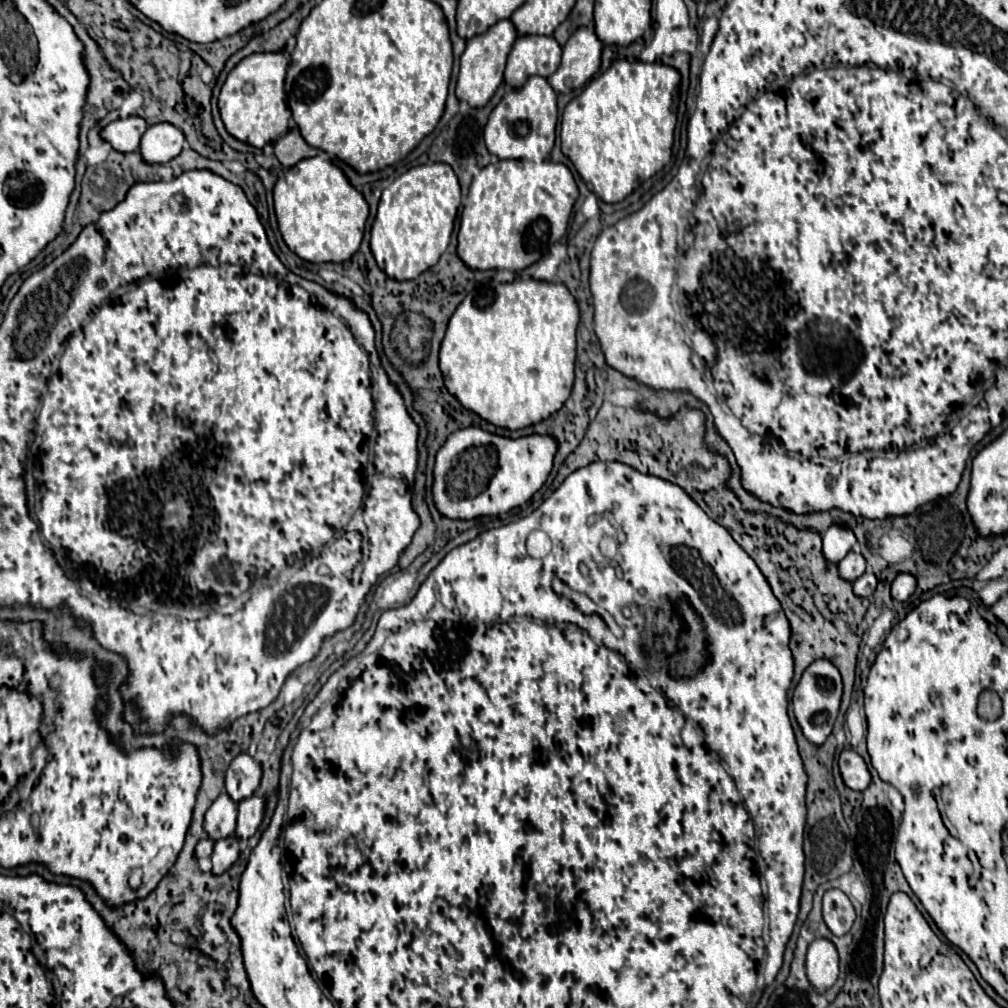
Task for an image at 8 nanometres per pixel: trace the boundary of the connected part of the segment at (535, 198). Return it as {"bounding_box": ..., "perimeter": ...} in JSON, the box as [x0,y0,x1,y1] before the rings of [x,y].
{"bounding_box":[458,160,578,272],"perimeter":[[[498,160],[482,168],[472,180],[470,192],[460,218],[458,230],[458,258],[472,270],[512,270],[520,272],[538,262],[546,250],[558,242],[568,228],[572,206],[578,198],[578,186],[572,172],[564,164],[552,160],[534,164],[530,160]]]}

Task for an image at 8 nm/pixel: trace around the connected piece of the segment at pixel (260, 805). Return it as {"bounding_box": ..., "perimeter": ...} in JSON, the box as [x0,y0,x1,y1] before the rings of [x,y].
{"bounding_box":[236,796,264,840],"perimeter":[[[250,796],[238,804],[238,822],[236,822],[236,836],[240,840],[248,840],[260,826],[264,816],[264,798]]]}

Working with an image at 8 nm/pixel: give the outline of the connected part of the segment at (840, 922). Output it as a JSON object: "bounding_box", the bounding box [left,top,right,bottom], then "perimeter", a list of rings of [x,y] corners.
{"bounding_box":[822,890,856,936],"perimeter":[[[828,890],[822,898],[822,916],[834,936],[844,936],[856,918],[854,906],[842,890]]]}

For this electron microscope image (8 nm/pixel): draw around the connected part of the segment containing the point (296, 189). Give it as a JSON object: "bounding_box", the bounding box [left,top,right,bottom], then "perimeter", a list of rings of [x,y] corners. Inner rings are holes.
{"bounding_box":[274,156,368,262],"perimeter":[[[320,156],[300,160],[288,168],[274,186],[274,208],[278,228],[286,246],[306,262],[344,262],[360,246],[368,204],[364,196],[348,182],[338,166]]]}

